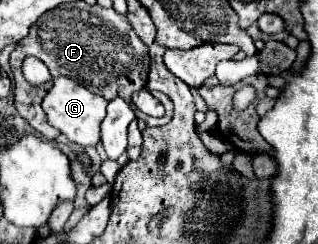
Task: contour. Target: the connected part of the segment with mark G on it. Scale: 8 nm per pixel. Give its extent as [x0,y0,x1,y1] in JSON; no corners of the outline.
[42,76,108,148]

